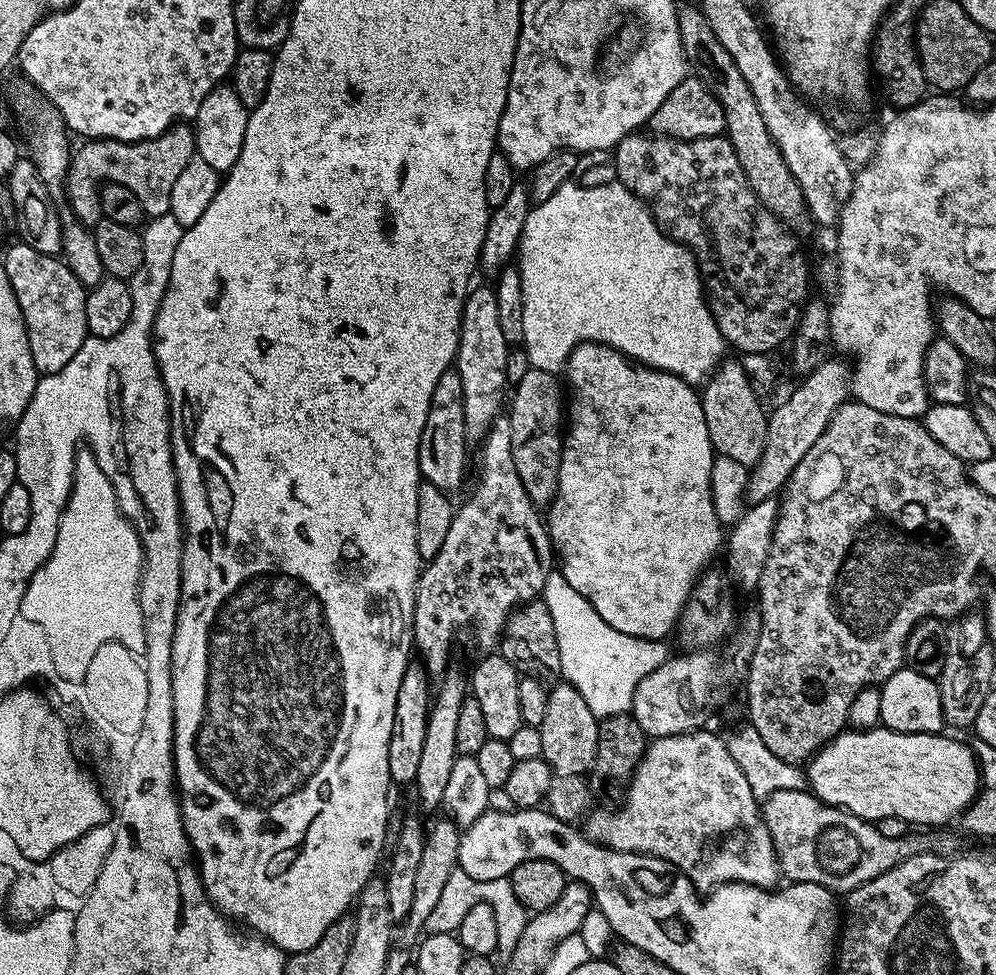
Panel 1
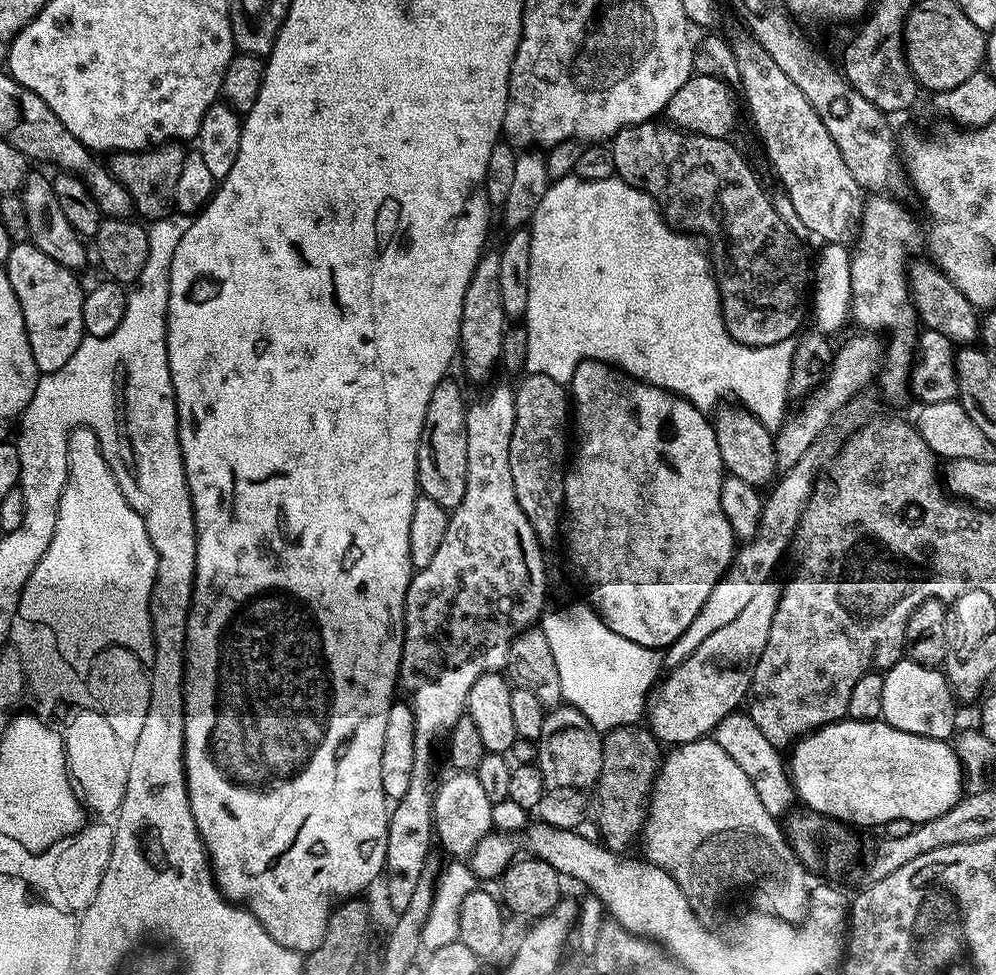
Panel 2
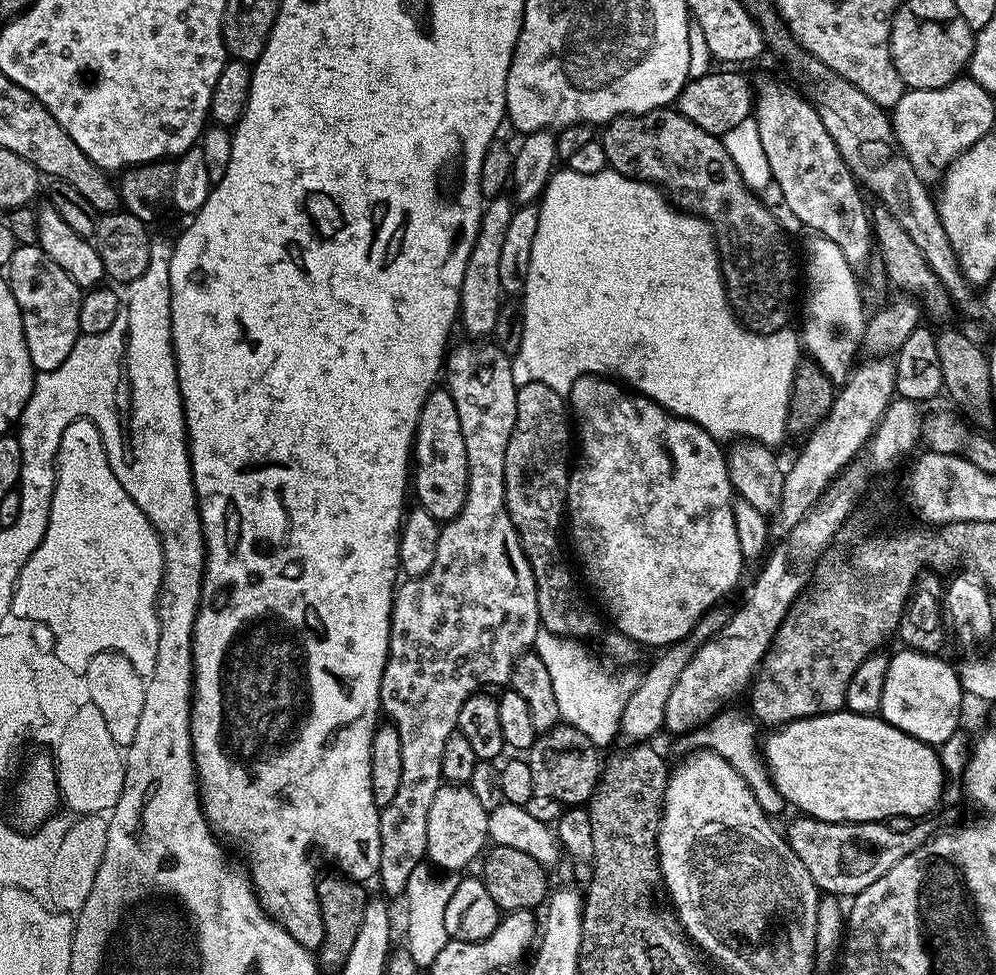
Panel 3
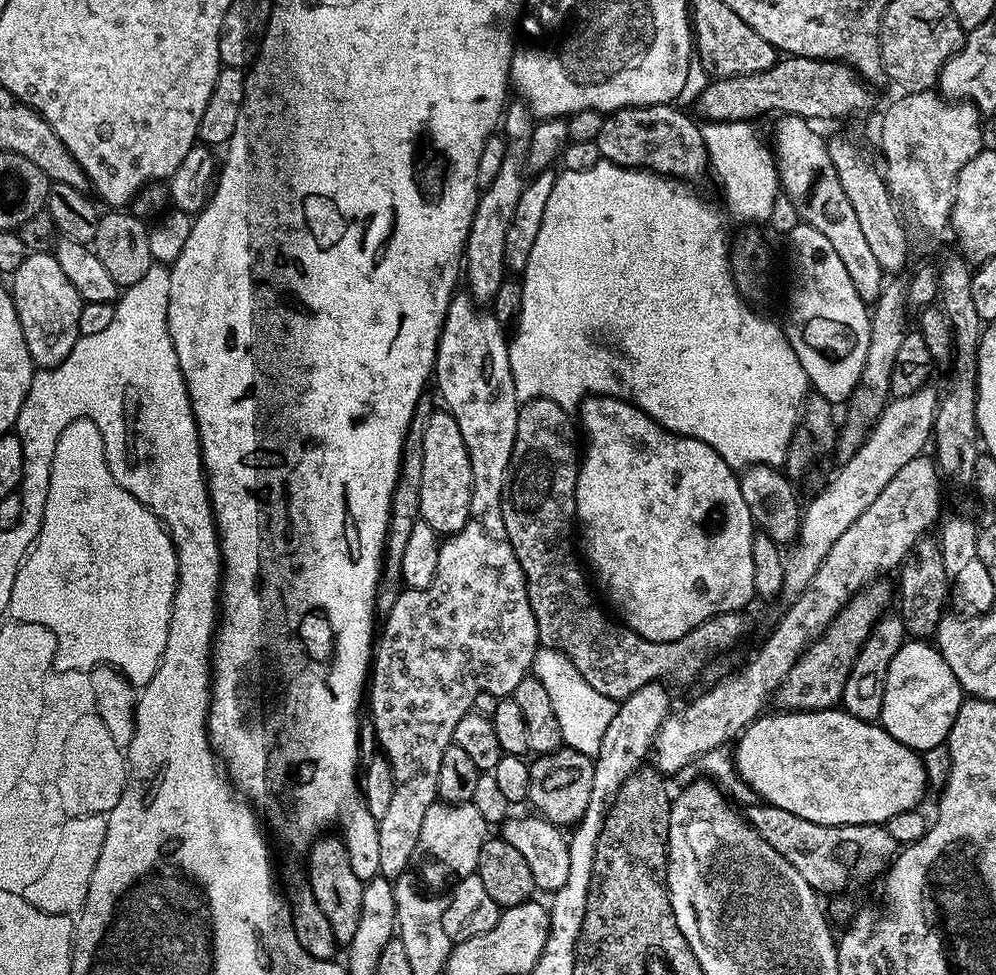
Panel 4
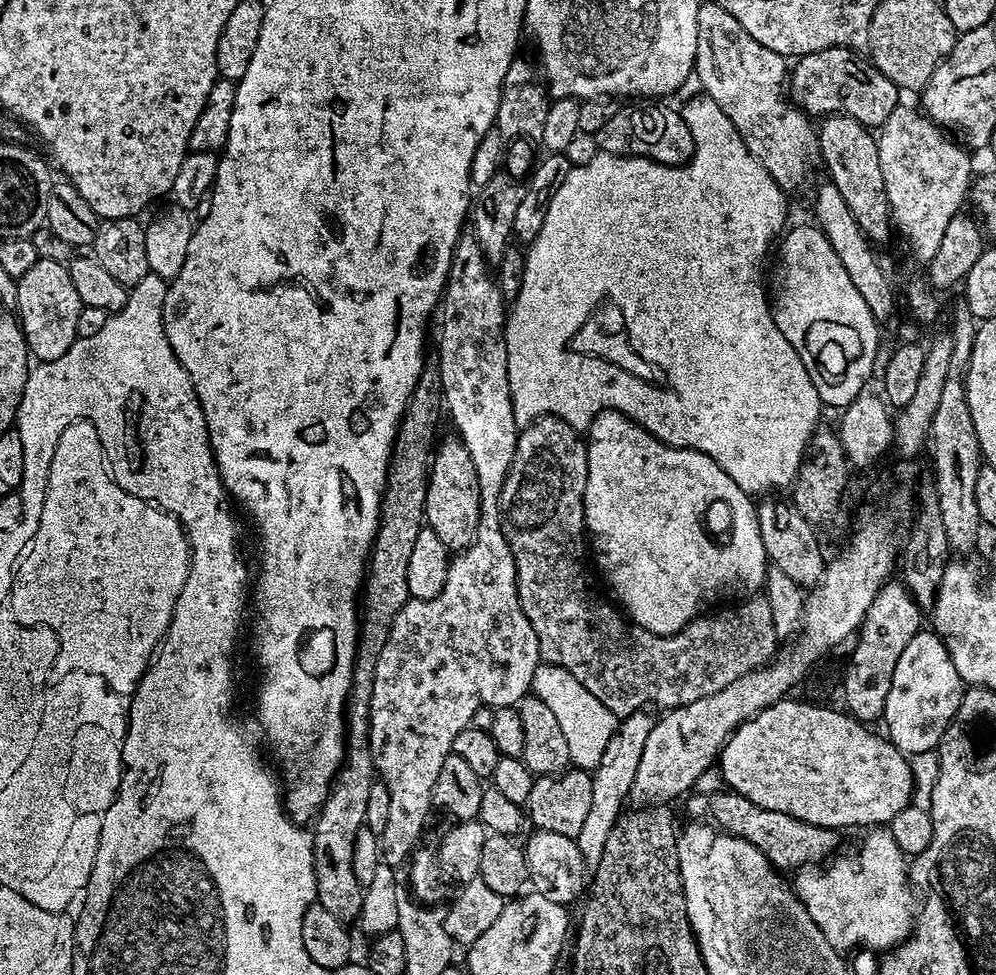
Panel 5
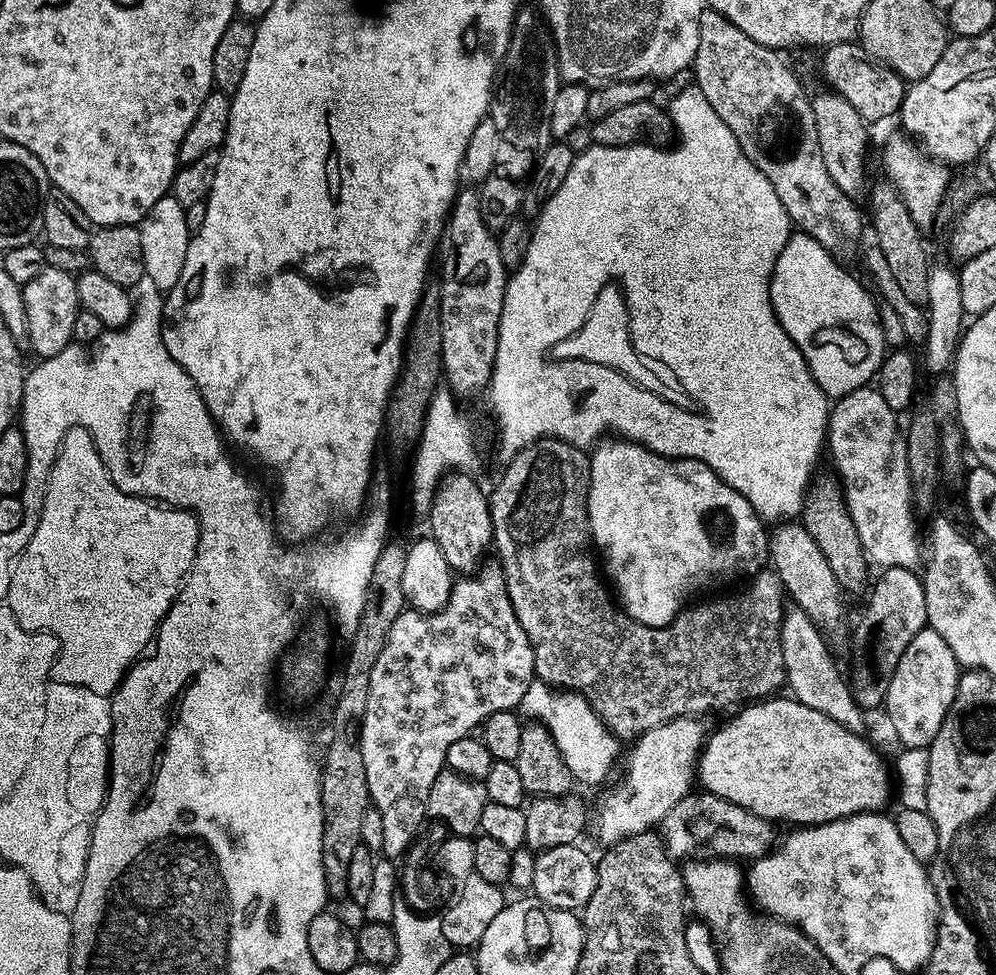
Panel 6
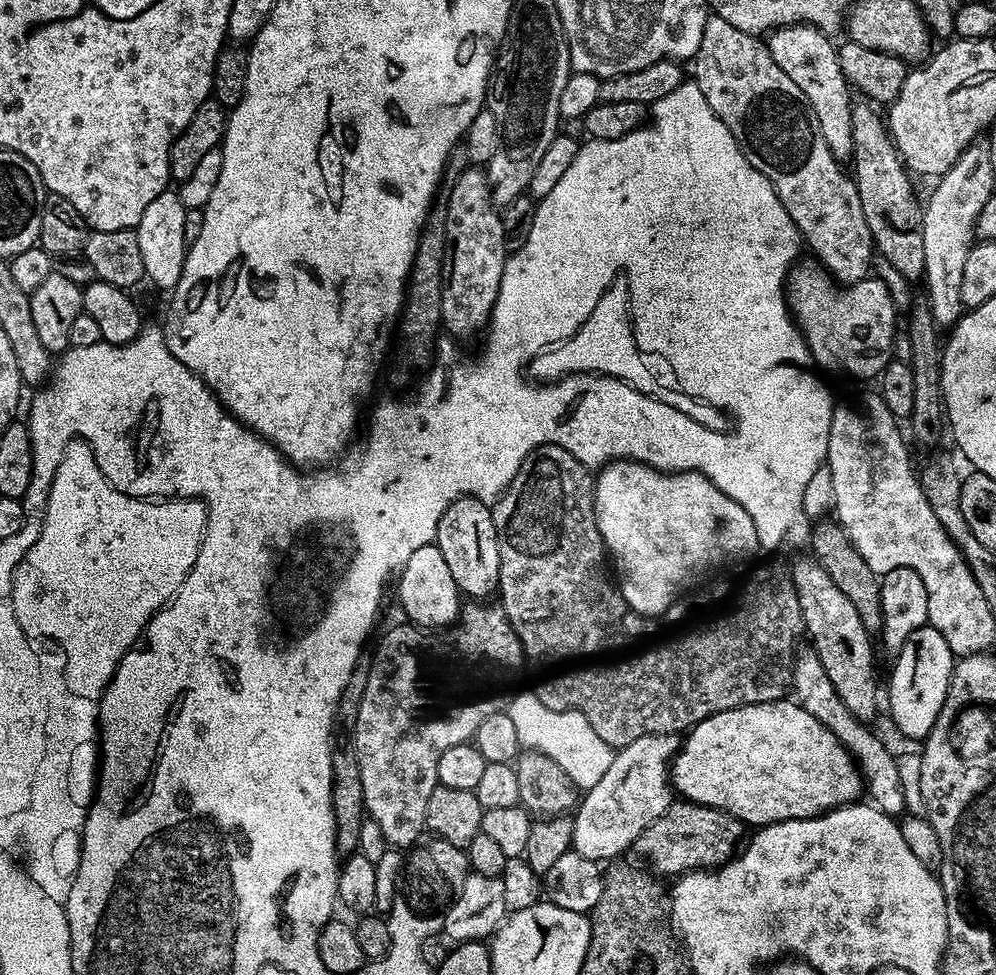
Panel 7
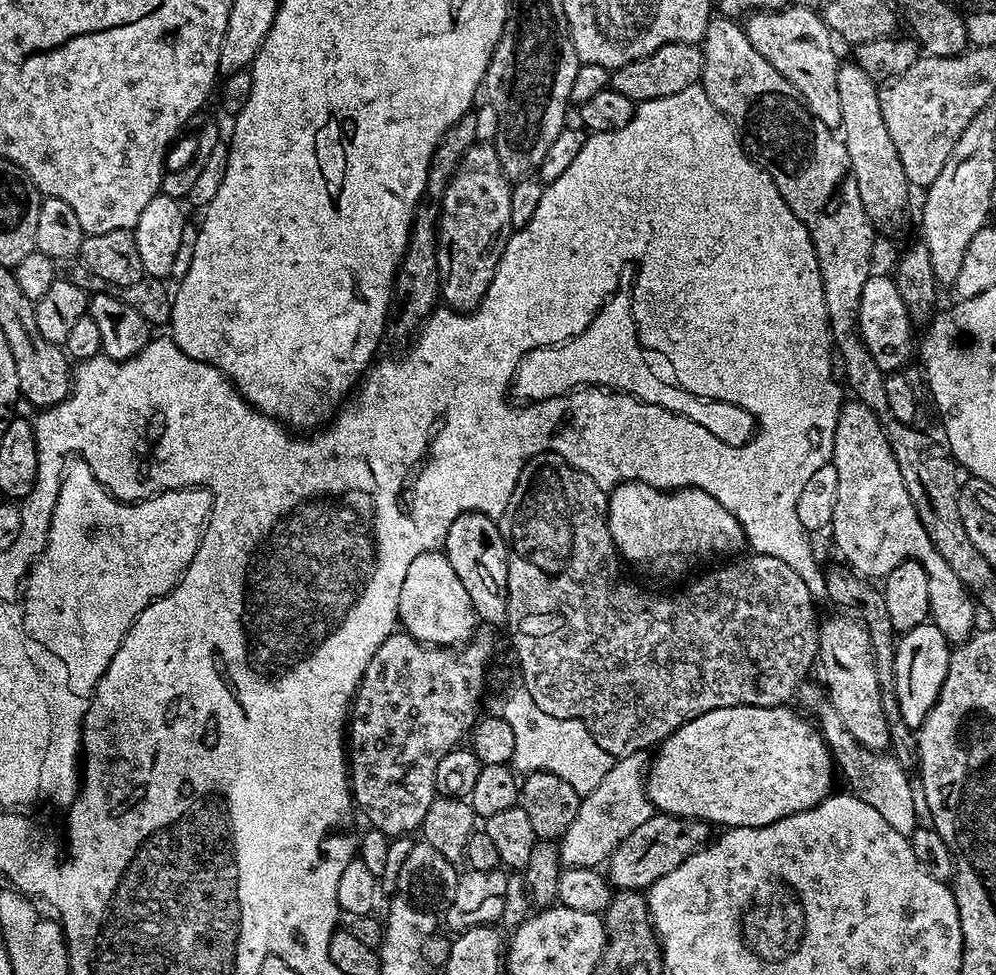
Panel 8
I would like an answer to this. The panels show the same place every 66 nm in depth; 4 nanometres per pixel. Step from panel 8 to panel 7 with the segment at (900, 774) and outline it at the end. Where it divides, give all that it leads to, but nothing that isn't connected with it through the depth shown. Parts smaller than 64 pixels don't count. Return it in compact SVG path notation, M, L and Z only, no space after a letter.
M801 651L792 662L791 695L796 703L802 706L802 710L806 710L806 714L814 714L814 718L818 718L818 722L822 722L822 726L826 726L826 730L830 730L830 734L834 734L834 738L838 738L838 742L842 742L844 749L852 755L852 759L856 761L856 766L860 770L867 799L887 816L899 817L905 811L905 806L894 752L891 752L868 729L867 723L857 719L846 708L834 688L834 683L830 682L830 677L826 674L826 669L819 661L816 651L803 652Z

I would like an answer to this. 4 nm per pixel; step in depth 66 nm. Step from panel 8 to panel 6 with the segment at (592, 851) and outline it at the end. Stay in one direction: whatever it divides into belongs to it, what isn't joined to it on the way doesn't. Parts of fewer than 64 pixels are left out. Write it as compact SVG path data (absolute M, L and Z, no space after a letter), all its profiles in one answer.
M683 716L640 733L628 760L624 780L618 781L594 808L592 824L603 845L611 846L626 837L651 831L675 803L693 791L694 773L706 739L704 722L695 716Z

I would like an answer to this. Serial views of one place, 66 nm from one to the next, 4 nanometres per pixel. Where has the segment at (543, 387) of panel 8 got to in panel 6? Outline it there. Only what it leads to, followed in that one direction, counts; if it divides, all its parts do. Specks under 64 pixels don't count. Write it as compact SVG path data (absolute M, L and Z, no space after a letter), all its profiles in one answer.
M609 282L606 286L602 286L602 290L598 290L598 298L594 298L594 306L590 306L590 314L582 322L580 329L559 340L550 349L550 356L553 361L583 362L618 370L618 374L630 377L638 386L658 394L661 400L670 402L679 408L691 409L693 407L694 401L687 390L675 382L664 384L663 378L652 369L655 367L633 346L628 325L628 303L624 301L624 289L619 283Z

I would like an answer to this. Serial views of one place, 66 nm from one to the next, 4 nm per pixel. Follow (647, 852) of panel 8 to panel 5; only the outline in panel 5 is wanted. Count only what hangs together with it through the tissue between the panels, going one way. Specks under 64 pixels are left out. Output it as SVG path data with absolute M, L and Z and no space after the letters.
M721 790L708 795L692 794L687 797L687 800L688 812L692 815L689 817L703 817L700 815L703 814L705 808L712 815L711 823L717 829L731 832L732 835L758 846L758 850L766 854L768 861L780 870L788 867L799 870L809 866L823 865L837 851L835 848L840 844L841 833L837 829L807 824L790 814L782 814L778 810L766 810L762 806L752 804L750 798L731 790Z

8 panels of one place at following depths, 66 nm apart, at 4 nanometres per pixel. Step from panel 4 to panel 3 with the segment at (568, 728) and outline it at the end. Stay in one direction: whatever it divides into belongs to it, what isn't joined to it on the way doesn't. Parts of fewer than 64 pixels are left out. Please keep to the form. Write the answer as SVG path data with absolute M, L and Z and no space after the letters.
M542 630L536 636L534 652L540 656L550 674L561 721L577 728L590 738L597 749L604 750L620 732L620 719L627 700L636 689L638 676L632 672L620 672L617 676L607 672L584 647L583 643L570 636L555 636L553 632Z

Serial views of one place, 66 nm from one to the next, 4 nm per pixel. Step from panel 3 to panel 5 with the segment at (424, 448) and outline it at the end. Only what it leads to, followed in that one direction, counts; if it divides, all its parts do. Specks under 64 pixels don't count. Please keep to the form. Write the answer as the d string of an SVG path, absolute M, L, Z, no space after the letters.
M451 435L444 441L441 439L432 453L424 503L424 522L427 528L434 530L434 534L438 534L439 540L449 550L458 553L472 545L476 527L480 525L480 495L478 474L474 474L470 450L466 450L459 435Z

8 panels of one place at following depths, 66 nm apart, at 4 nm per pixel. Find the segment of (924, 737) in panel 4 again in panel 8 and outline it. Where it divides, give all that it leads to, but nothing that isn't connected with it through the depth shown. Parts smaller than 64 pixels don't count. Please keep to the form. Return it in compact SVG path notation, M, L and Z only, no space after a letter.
M934 623L919 624L899 637L896 646L896 697L900 717L908 728L919 729L921 722L930 714L948 673L949 655L948 640Z

